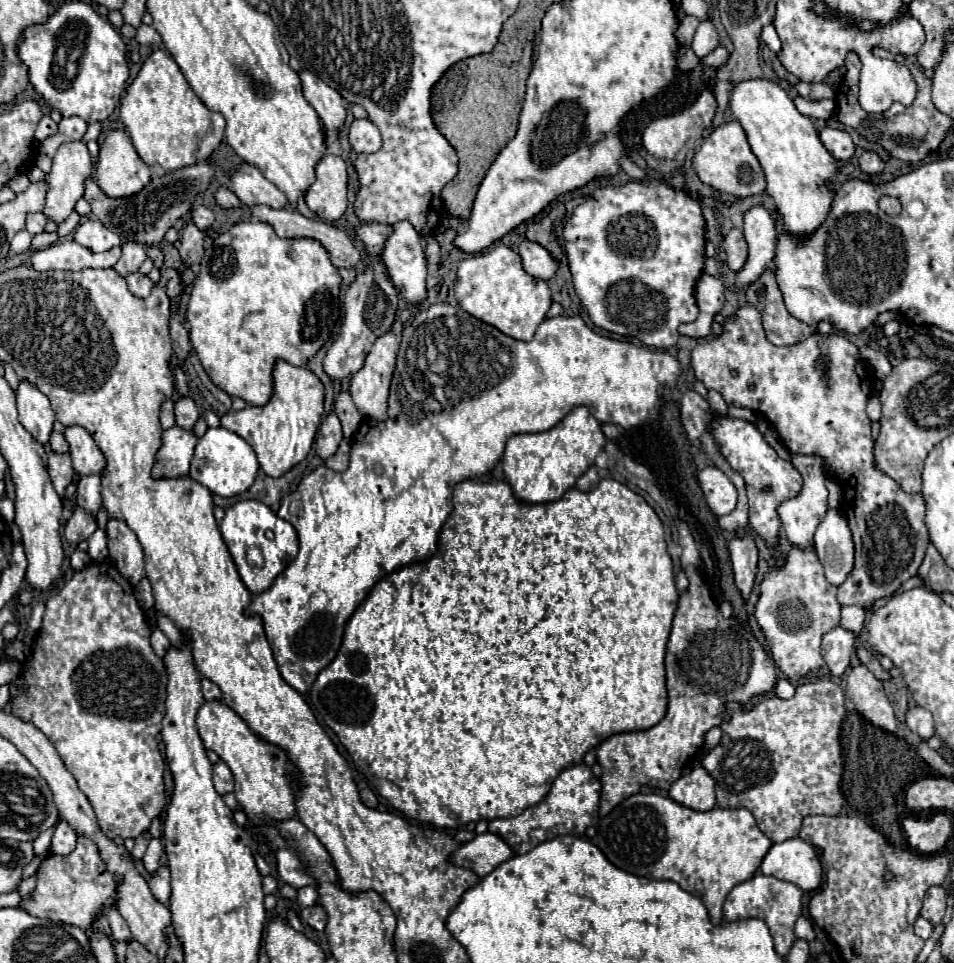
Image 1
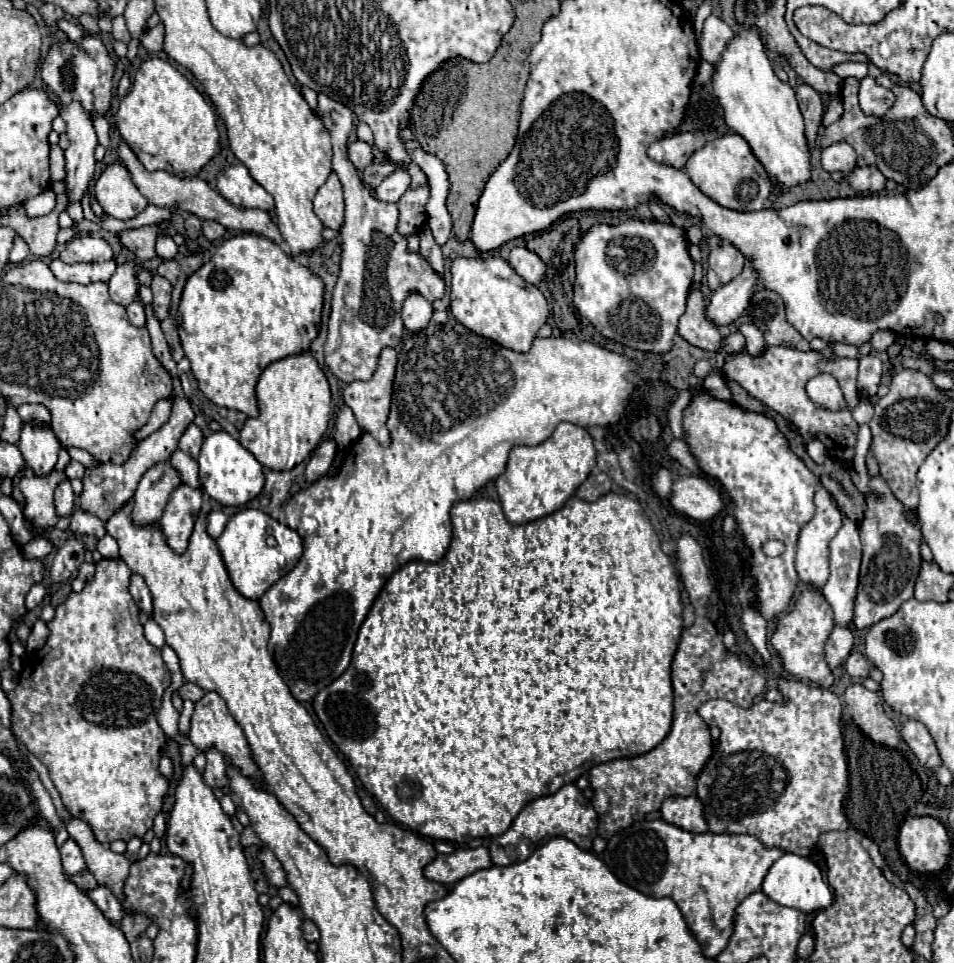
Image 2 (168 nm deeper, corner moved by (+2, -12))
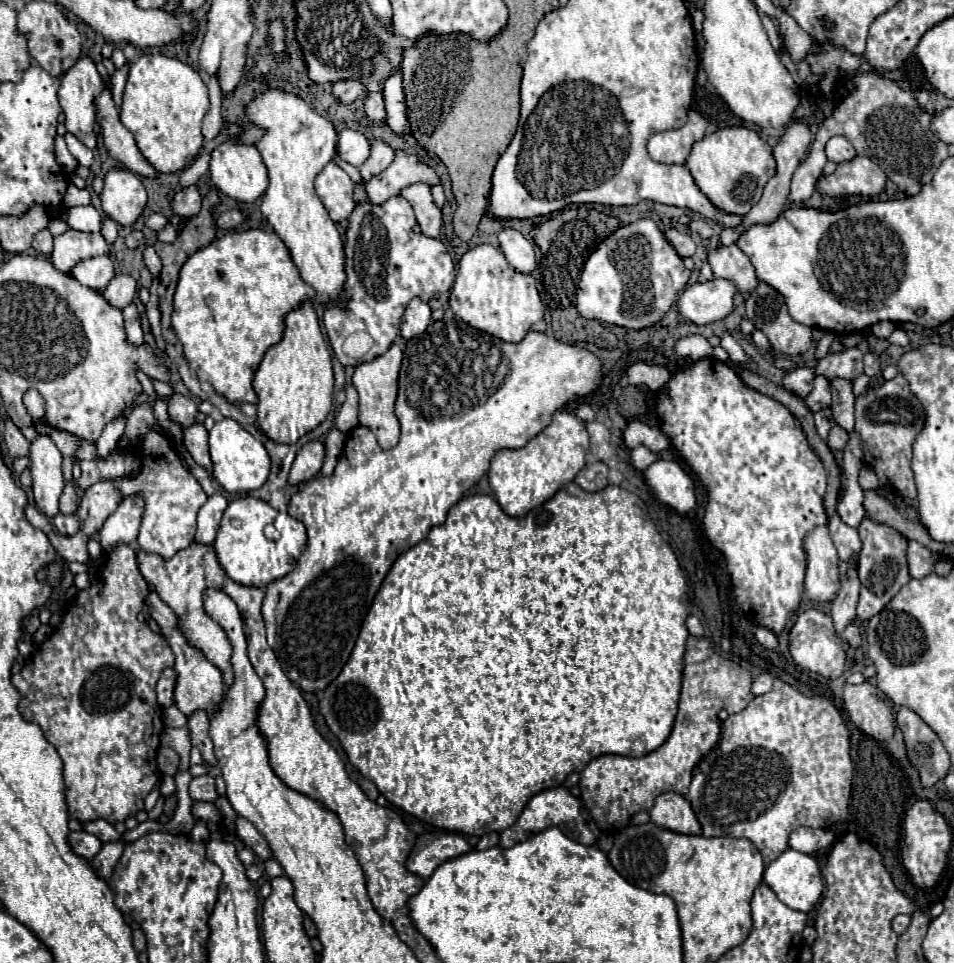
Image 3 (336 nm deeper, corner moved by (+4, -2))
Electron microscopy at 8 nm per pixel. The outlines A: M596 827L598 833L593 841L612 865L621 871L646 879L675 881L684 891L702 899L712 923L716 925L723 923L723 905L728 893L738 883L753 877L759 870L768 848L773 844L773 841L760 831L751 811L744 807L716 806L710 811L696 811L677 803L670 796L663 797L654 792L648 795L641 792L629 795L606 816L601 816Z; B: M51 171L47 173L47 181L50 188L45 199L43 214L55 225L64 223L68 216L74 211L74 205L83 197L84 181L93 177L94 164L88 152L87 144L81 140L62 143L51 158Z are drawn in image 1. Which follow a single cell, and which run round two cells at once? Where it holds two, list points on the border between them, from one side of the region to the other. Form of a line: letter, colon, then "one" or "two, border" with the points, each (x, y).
A: one
B: one

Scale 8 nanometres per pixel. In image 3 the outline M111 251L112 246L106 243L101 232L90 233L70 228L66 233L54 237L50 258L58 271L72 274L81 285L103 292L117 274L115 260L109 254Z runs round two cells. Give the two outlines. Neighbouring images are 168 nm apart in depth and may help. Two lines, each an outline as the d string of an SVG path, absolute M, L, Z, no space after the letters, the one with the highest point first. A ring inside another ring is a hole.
M68 229L53 239L51 260L58 271L71 274L78 261L109 254L112 246L106 243L101 232L90 233Z
M105 254L78 261L71 274L81 285L103 292L111 279L116 276L117 270L115 260L110 254Z

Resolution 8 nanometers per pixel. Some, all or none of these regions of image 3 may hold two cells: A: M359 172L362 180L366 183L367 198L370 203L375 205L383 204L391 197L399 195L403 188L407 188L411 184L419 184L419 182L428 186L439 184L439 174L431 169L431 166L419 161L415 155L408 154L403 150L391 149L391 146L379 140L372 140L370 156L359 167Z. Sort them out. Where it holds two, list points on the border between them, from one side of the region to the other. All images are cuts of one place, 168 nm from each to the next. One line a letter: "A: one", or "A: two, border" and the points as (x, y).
A: two, border (395, 150), (391, 162), (378, 174), (365, 182)

